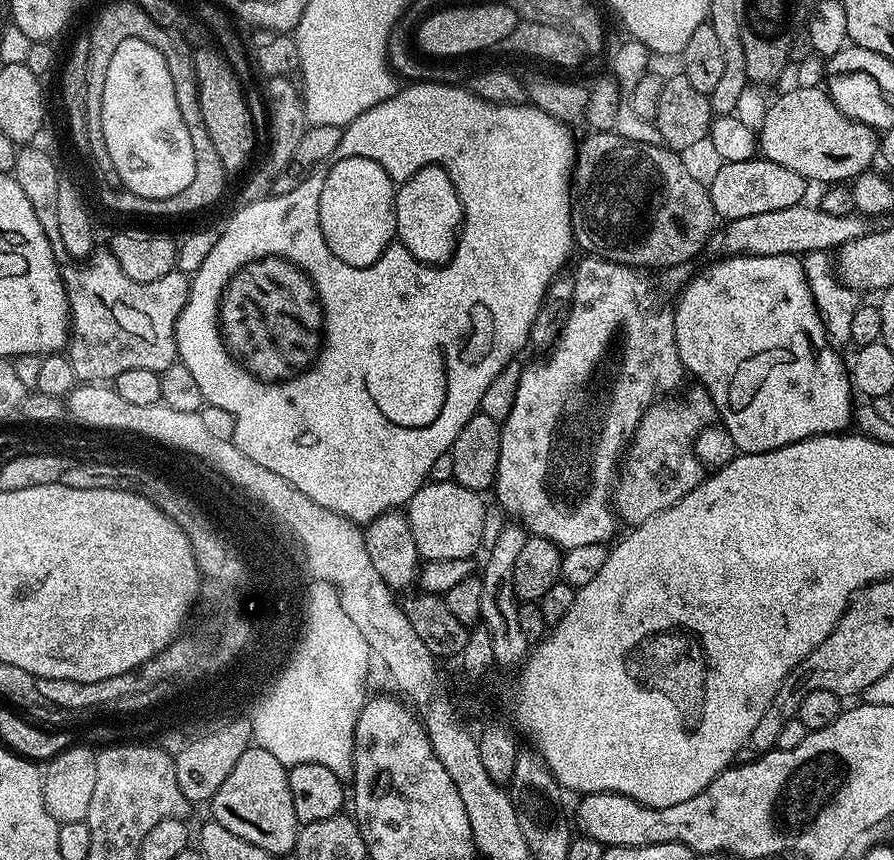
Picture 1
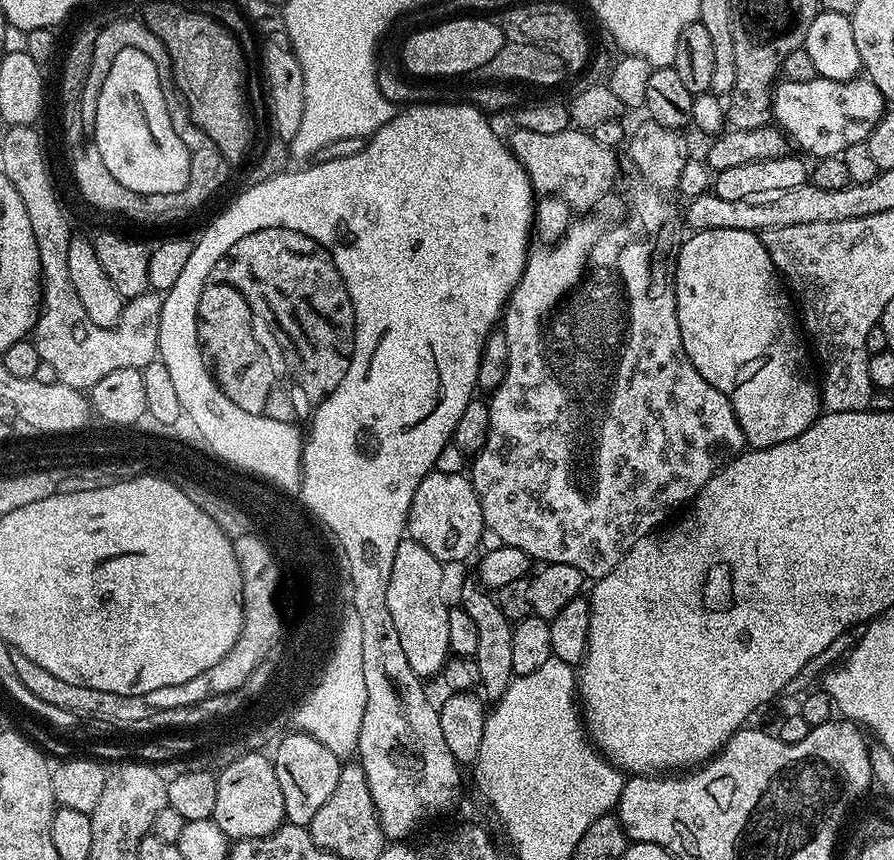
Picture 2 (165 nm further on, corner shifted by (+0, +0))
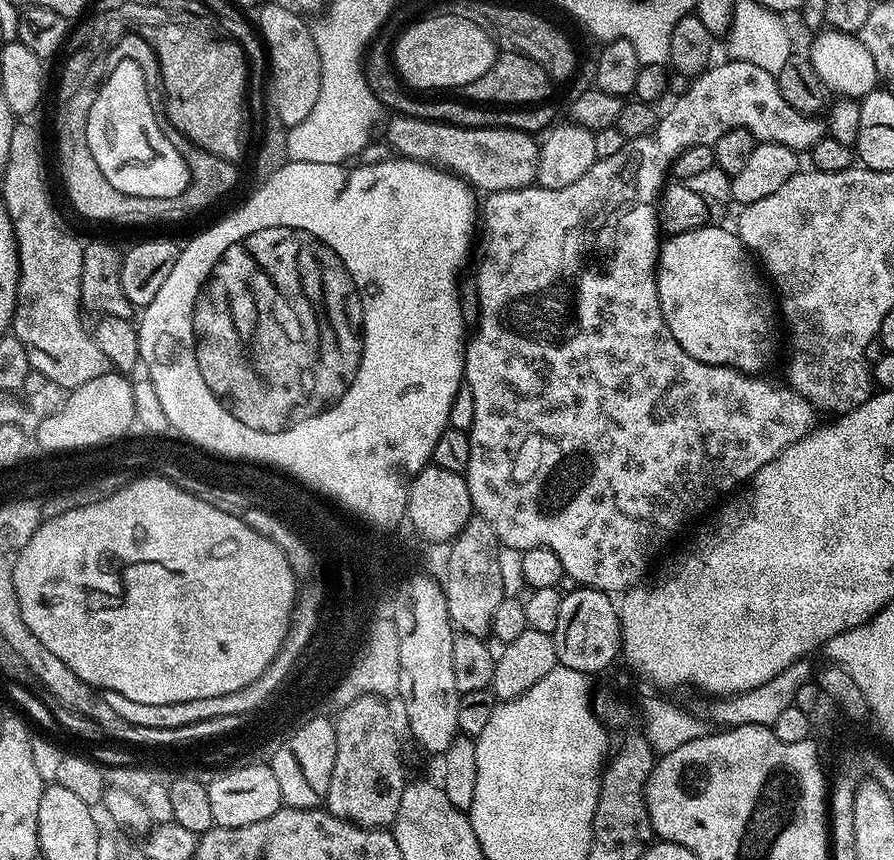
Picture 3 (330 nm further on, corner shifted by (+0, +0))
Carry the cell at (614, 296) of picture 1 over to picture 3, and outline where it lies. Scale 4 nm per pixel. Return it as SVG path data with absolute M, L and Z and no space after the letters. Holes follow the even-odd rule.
M731 58L725 59L725 64L719 62L713 63L711 66L704 69L699 76L691 81L689 89L686 90L683 96L677 96L671 102L672 109L668 113L661 115L656 122L656 128L649 132L646 136L639 136L633 140L625 139L622 150L618 150L618 154L613 154L610 158L598 158L594 162L594 166L590 166L590 170L586 170L586 174L582 174L582 178L578 178L578 182L572 183L565 188L541 188L539 186L529 186L527 188L511 188L505 192L490 192L483 197L482 207L478 212L478 252L480 248L480 265L476 268L476 277L474 283L476 293L478 294L478 302L480 303L480 317L474 326L473 334L464 346L464 383L470 386L470 394L474 394L474 422L467 434L470 438L470 462L466 479L468 489L470 490L470 498L475 515L482 517L486 522L490 522L490 526L494 526L494 534L500 539L501 545L505 548L518 548L527 550L530 548L549 548L554 550L554 554L558 554L558 559L561 560L564 567L564 575L570 581L577 585L586 588L596 588L599 592L609 594L623 594L630 588L637 587L641 583L640 580L644 576L644 571L652 564L652 559L687 526L691 520L696 520L712 503L715 505L721 498L727 497L729 494L737 491L736 484L744 486L751 481L752 476L762 470L762 466L766 466L772 460L778 458L778 454L782 454L790 446L794 446L794 442L798 442L802 438L806 438L812 429L817 427L818 417L817 409L813 407L811 401L801 394L794 391L793 388L771 384L768 380L763 380L765 377L760 374L749 374L740 372L736 368L727 368L721 364L707 364L706 362L698 362L690 354L686 354L686 350L682 350L682 346L678 346L678 338L674 338L674 334L670 334L670 326L666 326L666 322L662 318L662 310L658 302L658 290L656 289L656 257L658 249L662 243L661 237L658 235L658 197L664 190L666 181L670 176L672 160L678 158L678 154L682 154L682 150L686 150L690 146L698 146L699 144L710 144L715 146L718 138L722 138L722 134L726 134L735 128L745 128L750 130L750 134L756 137L757 141L766 144L781 144L787 148L793 148L798 154L807 153L812 147L826 135L826 124L823 119L817 118L815 115L807 112L799 112L794 110L794 106L790 106L790 102L786 102L786 98L782 98L782 90L778 86L775 75L767 73L759 66L754 66L751 62L738 61Z

